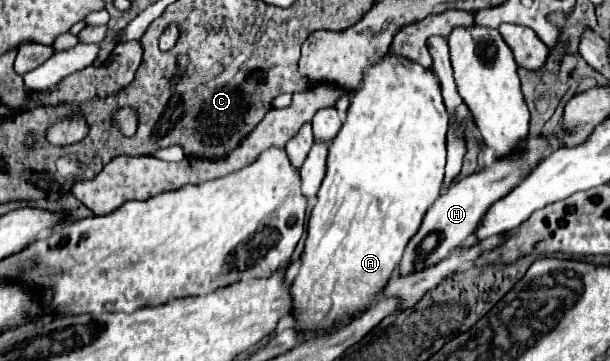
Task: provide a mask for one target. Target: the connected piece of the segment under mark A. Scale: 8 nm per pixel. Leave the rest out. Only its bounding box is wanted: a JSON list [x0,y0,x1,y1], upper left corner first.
[291,57,449,337]

